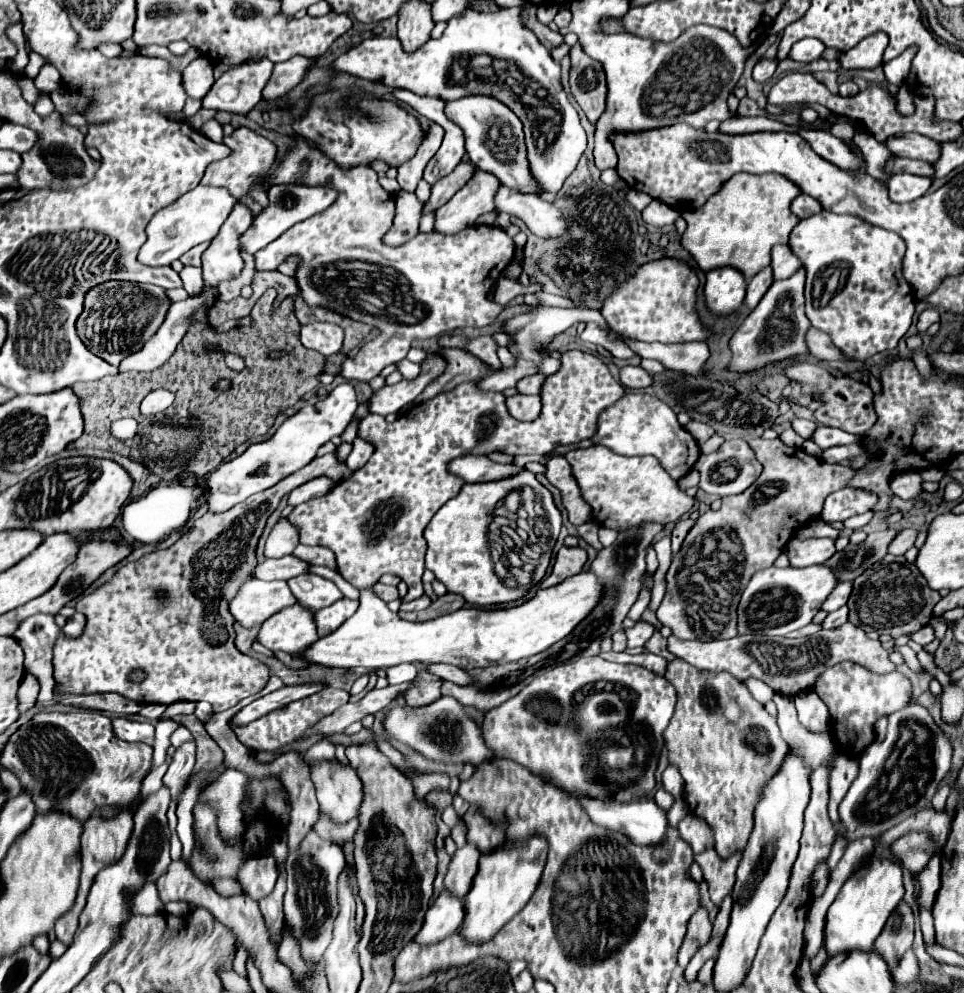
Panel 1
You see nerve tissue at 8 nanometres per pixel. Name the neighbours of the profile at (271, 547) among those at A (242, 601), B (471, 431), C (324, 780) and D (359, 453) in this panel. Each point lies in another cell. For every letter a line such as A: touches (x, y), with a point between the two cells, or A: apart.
A: apart
B: touches (294, 527)
C: apart
D: apart

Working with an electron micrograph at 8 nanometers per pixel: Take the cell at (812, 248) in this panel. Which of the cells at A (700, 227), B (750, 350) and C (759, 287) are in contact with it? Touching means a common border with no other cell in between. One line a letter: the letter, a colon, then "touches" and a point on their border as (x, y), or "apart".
A: touches (792, 230)
B: touches (804, 297)
C: apart

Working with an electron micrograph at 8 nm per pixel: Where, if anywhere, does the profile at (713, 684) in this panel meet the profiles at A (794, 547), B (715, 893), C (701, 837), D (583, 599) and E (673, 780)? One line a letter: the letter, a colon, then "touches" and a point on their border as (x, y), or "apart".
A: apart
B: touches (727, 857)
C: touches (707, 824)
D: apart
E: touches (681, 778)

